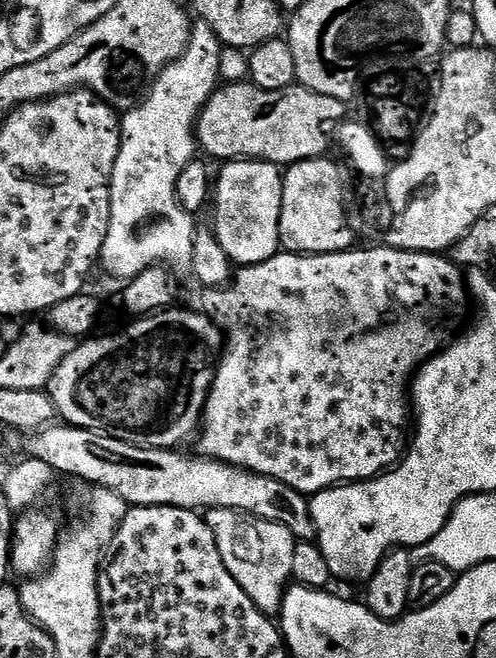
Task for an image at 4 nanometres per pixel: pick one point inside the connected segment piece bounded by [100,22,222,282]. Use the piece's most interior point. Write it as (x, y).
(157, 138)

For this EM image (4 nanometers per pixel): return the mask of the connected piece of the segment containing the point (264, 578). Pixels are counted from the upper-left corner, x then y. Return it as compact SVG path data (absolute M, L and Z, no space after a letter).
M235 508L207 509L206 519L210 530L214 530L222 562L226 562L226 570L230 570L234 582L246 590L250 602L254 602L258 610L275 617L282 606L284 591L292 580L294 550L298 543L296 537L278 522L270 522L248 512L237 512Z

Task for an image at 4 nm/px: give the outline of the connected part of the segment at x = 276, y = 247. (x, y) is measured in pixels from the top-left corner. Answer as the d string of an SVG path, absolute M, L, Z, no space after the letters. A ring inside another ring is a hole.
M238 159L225 163L214 180L211 227L233 265L266 262L281 251L280 215L284 177L281 169L265 160Z

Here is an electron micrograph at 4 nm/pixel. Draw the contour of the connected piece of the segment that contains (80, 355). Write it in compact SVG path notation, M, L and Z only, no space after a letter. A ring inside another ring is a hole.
M173 306L162 312L154 312L150 316L142 316L133 319L132 324L125 326L121 332L116 332L113 336L96 336L84 338L77 343L74 350L70 350L70 354L66 354L66 358L62 358L62 362L58 366L58 370L54 370L54 374L50 378L46 389L48 397L54 402L59 419L63 423L74 428L85 428L91 432L100 432L103 436L113 436L127 444L133 444L139 448L167 448L175 449L176 444L180 444L183 440L188 440L197 435L198 429L202 424L202 413L204 407L208 404L208 395L212 389L212 383L216 377L216 366L220 363L220 358L226 343L226 337L222 331L221 325L217 324L213 317L205 314L203 311L183 312L179 306Z

